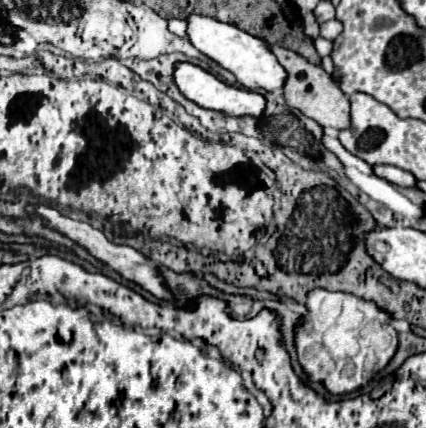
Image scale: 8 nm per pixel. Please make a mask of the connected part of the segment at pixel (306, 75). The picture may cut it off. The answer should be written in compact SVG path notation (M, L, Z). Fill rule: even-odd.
M272 46L270 48L274 52L274 56L278 58L278 62L282 64L282 68L286 70L286 80L284 80L284 86L282 86L282 94L284 94L284 100L290 108L296 108L300 110L304 116L316 120L320 126L332 126L332 128L348 128L350 126L350 102L346 98L346 94L332 82L330 74L322 68L322 66L316 66L316 64L310 64L306 58L298 56L296 52L292 50L286 50L282 46Z

